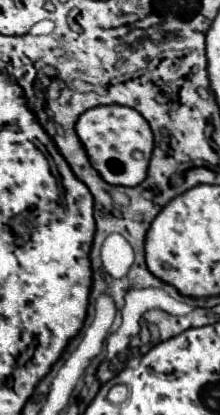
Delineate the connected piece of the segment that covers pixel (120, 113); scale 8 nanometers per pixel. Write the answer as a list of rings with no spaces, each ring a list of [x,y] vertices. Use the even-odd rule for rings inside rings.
[[[96,106],[86,110],[76,122],[76,134],[92,160],[94,170],[102,176],[104,182],[112,186],[138,186],[146,178],[150,154],[154,148],[154,138],[148,122],[134,110],[126,106]],[[132,152],[142,152],[142,160],[134,160]]]

